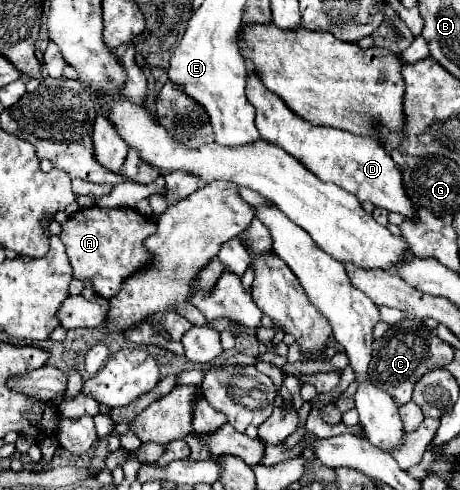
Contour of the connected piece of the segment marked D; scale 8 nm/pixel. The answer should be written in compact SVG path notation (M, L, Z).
M257 74L247 76L247 98L257 110L255 124L261 132L261 138L281 146L285 152L295 156L307 170L311 170L319 180L333 182L339 188L357 196L359 202L371 202L389 212L397 212L407 220L415 220L415 206L403 190L403 176L393 158L383 150L375 138L357 136L345 130L335 130L331 126L315 126L297 114L293 114L285 102L269 92Z

